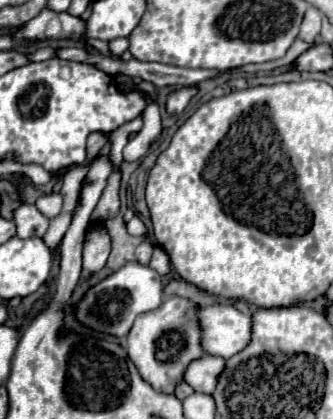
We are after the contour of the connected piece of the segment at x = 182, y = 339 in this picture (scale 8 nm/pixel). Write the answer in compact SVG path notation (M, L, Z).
M170 297L156 311L140 315L134 327L128 331L128 357L136 365L140 377L156 391L172 393L174 385L182 381L188 361L202 357L200 329L196 329L196 317L188 317L188 313L184 313L188 305L194 303L182 297Z

